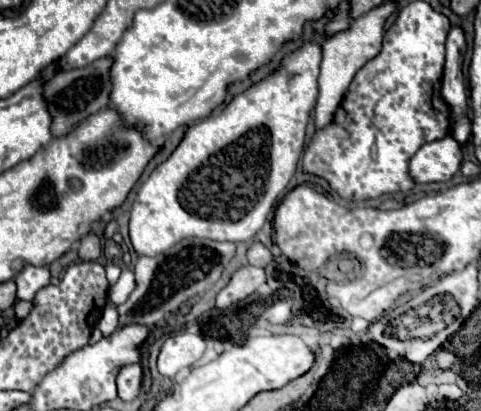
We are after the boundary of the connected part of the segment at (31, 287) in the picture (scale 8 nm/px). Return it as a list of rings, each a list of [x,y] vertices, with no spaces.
[[[29,266],[23,268],[17,276],[17,298],[19,300],[33,300],[35,292],[49,286],[51,280],[51,272],[47,266]]]

